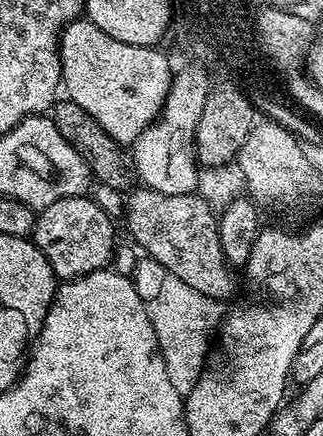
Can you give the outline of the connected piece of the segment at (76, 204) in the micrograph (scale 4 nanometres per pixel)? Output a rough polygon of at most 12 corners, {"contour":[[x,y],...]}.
{"contour":[[92,197],[36,215],[58,279],[110,265],[114,219]]}

